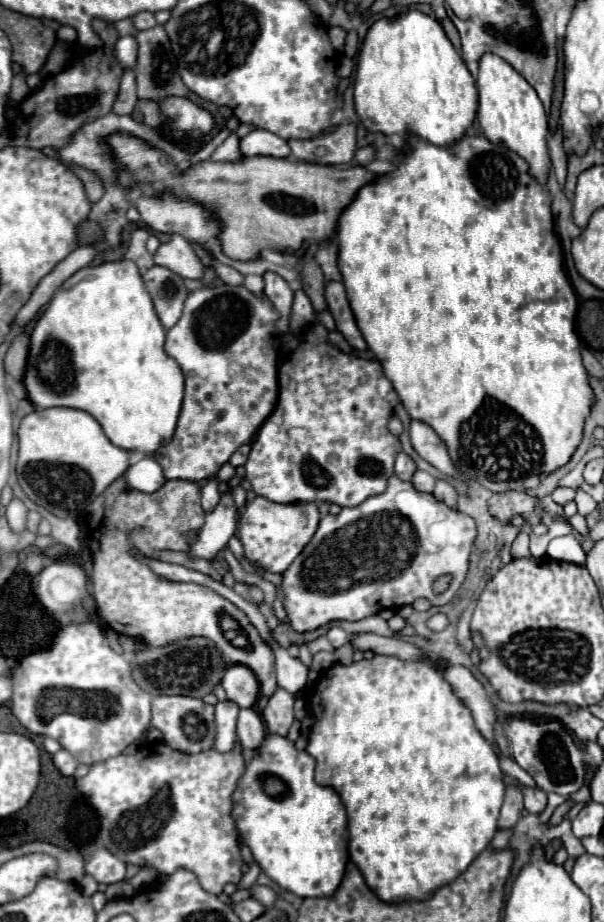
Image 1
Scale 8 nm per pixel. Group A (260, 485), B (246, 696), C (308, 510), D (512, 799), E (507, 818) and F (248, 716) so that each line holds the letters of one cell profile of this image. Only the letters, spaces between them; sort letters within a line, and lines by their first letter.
A
B
C
D E
F

